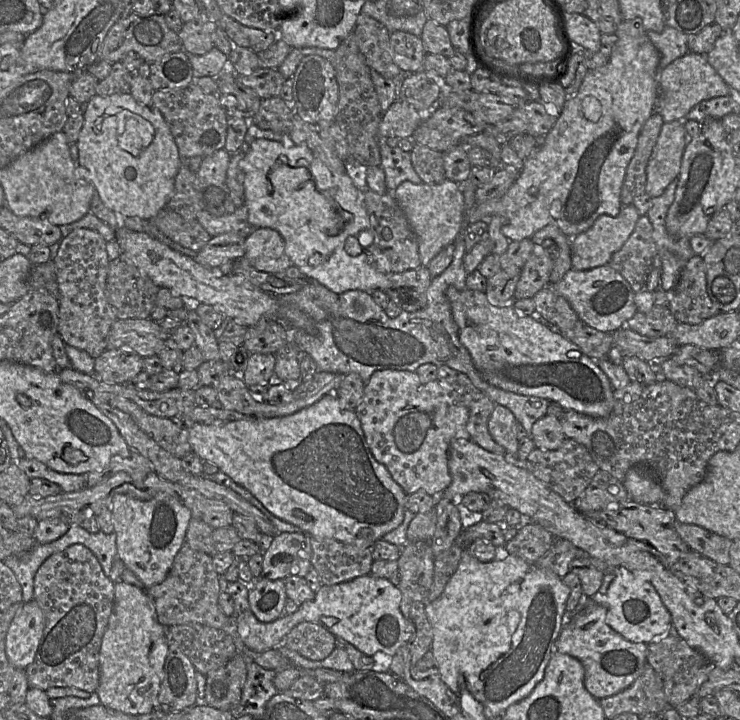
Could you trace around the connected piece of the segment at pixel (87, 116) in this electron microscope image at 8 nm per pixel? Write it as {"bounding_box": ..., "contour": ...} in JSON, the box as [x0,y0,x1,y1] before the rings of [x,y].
{"bounding_box":[76,93,182,219],"contour":[[[130,93],[96,94],[85,105],[83,116],[83,127],[76,142],[77,163],[83,170],[83,176],[93,184],[102,203],[120,217],[154,219],[173,195],[175,177],[182,164],[175,140],[161,112],[153,106],[138,104]]]}

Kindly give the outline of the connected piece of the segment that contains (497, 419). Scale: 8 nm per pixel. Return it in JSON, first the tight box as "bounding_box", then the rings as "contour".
{"bounding_box":[488,404,519,459],"contour":[[[496,404],[488,420],[488,431],[493,440],[503,447],[510,459],[515,459],[519,441],[515,436],[517,420],[513,413],[502,405]]]}

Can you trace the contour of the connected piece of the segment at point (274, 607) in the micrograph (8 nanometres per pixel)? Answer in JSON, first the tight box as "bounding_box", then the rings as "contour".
{"bounding_box":[249,576,287,622],"contour":[[[262,576],[249,585],[249,610],[260,622],[271,622],[282,616],[287,599],[283,580]]]}

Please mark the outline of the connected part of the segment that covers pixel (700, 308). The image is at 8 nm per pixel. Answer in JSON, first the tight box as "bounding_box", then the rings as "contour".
{"bounding_box":[669,255,720,325],"contour":[[[693,255],[685,262],[677,285],[670,292],[669,303],[678,323],[697,325],[720,313],[708,296],[701,256]]]}

